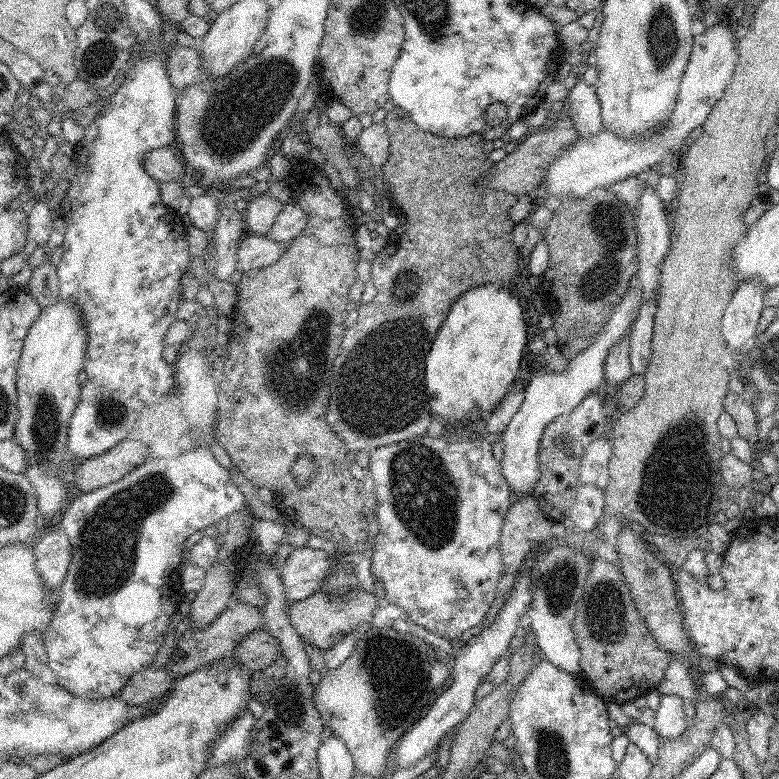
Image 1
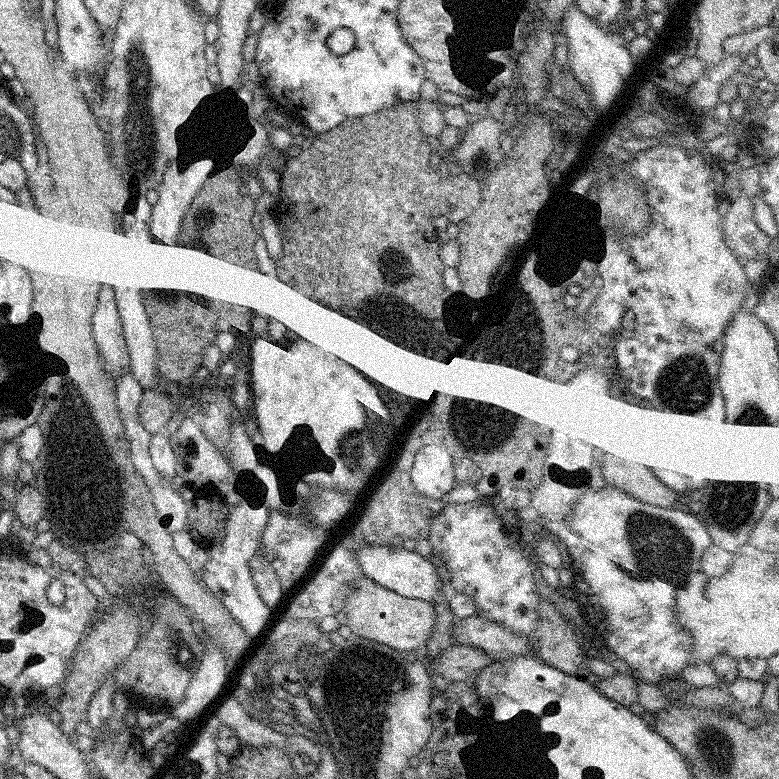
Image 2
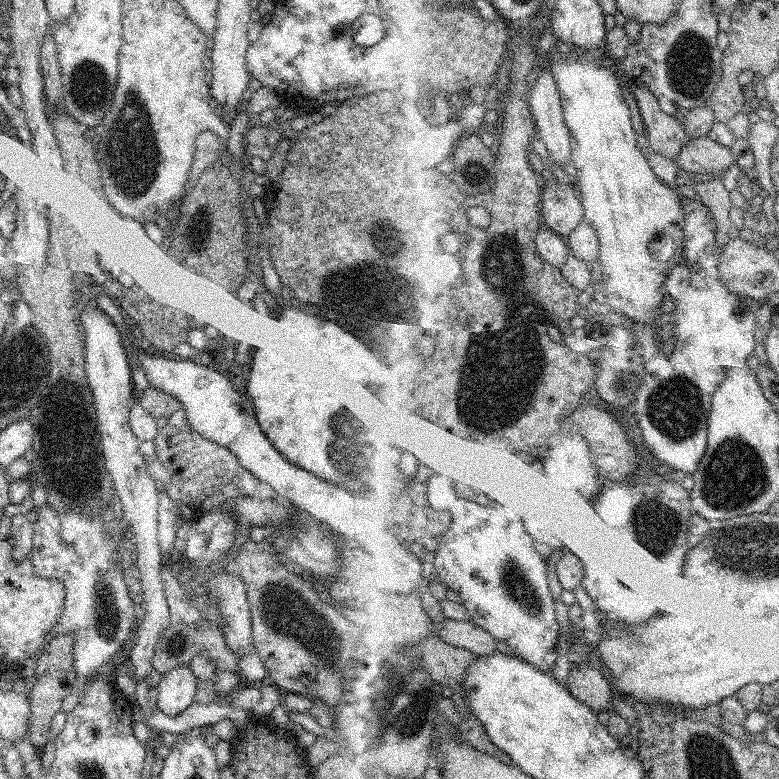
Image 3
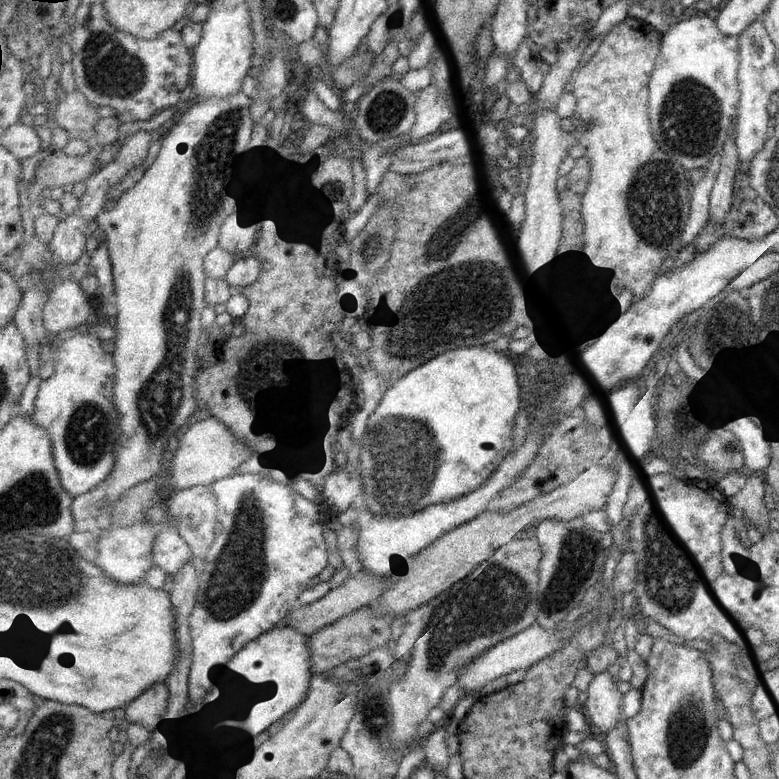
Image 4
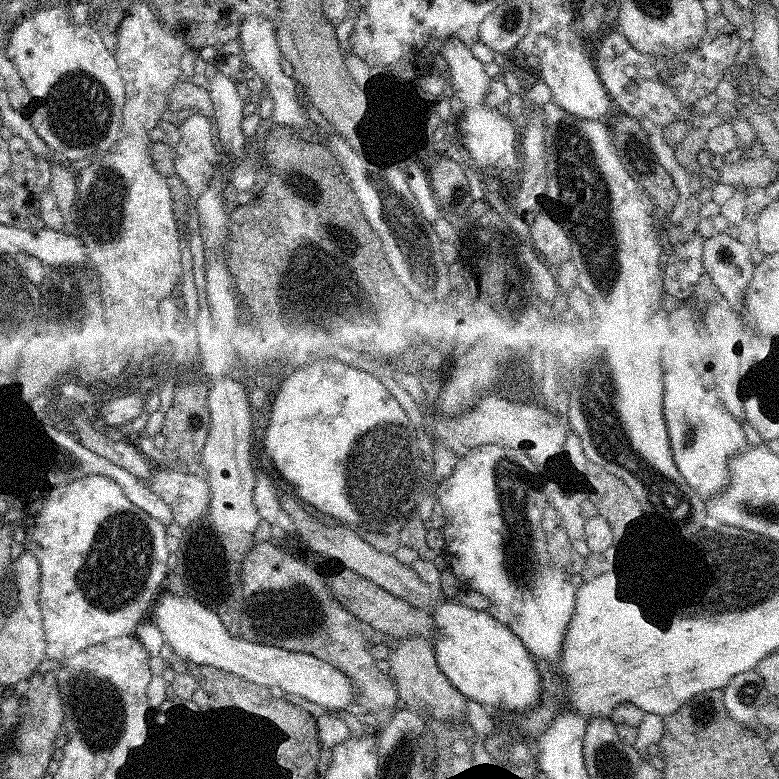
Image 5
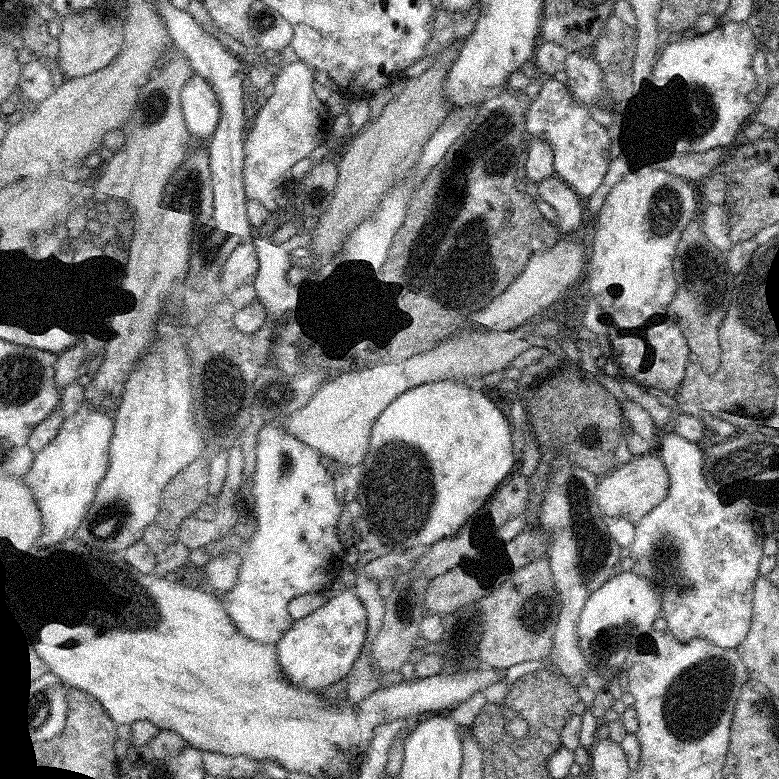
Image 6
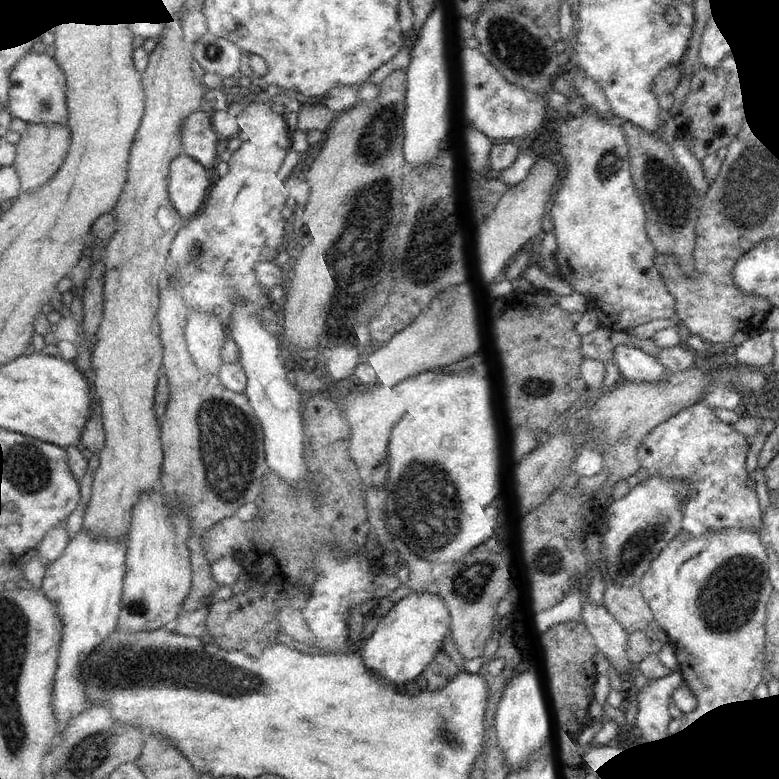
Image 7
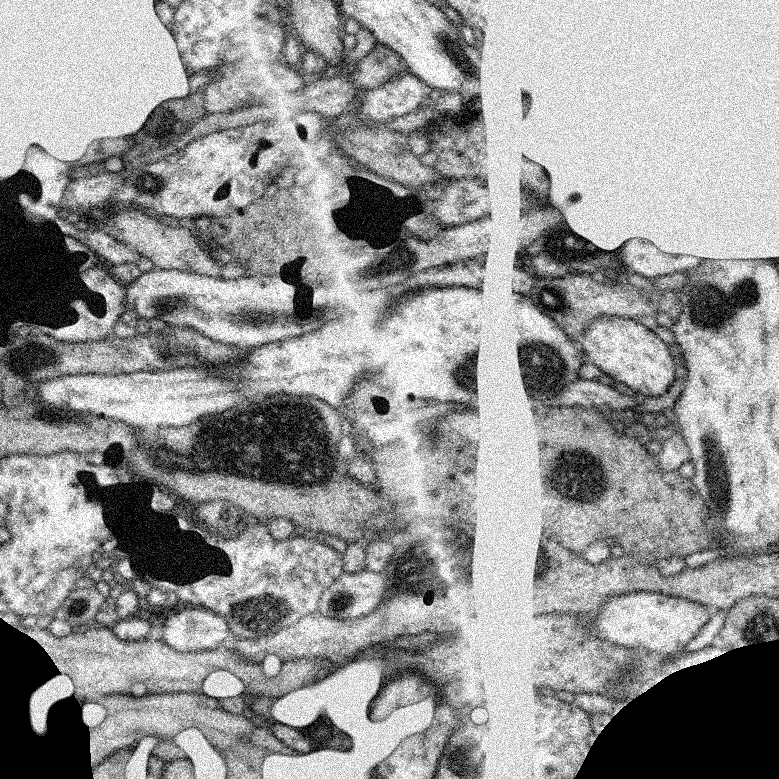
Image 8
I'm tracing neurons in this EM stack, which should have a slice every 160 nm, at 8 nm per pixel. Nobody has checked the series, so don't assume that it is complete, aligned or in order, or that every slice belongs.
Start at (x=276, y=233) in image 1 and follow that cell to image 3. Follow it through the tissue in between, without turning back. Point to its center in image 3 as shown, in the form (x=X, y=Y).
(x=551, y=249)

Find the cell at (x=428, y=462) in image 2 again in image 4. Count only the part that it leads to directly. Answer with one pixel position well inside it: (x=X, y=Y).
(x=272, y=543)

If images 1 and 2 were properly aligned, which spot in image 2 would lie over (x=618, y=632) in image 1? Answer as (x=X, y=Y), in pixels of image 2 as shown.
(x=153, y=656)

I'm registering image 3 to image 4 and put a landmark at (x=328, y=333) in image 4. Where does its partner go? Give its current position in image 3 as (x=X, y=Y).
(x=473, y=322)

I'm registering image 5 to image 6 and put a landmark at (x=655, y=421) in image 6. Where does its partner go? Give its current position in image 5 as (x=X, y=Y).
(x=131, y=415)

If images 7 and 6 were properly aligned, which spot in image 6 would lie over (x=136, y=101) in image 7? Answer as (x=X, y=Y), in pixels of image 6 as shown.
(x=177, y=33)

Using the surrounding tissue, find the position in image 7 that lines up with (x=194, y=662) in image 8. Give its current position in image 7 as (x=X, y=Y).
(x=159, y=192)

